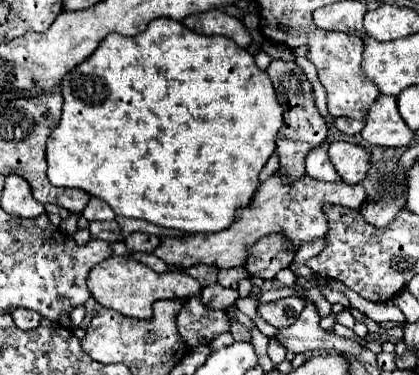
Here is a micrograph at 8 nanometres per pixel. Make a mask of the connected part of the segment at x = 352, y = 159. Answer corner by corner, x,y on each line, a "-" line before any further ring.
332,142
328,156
346,184
360,184
370,168
370,152
350,142

